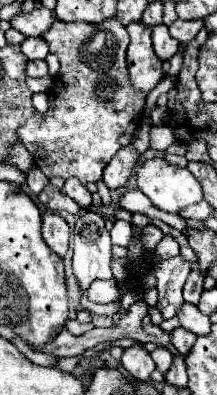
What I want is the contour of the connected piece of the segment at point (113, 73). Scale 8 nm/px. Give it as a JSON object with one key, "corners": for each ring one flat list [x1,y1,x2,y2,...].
{"corners":[[111,18,105,20,103,24,55,22,43,34,43,40,49,44,51,52,59,58,61,68,55,76,53,88,49,90,49,110,45,114,35,112,35,116,31,116,27,124,19,126,19,140,33,154,35,166,47,178,61,176,67,180,75,176,83,184,97,182,103,174,103,168,115,156,115,152,131,144,147,98,143,96,143,92,135,92,135,88,131,88,131,80,127,76,125,50,129,46,129,34,117,18]]}

